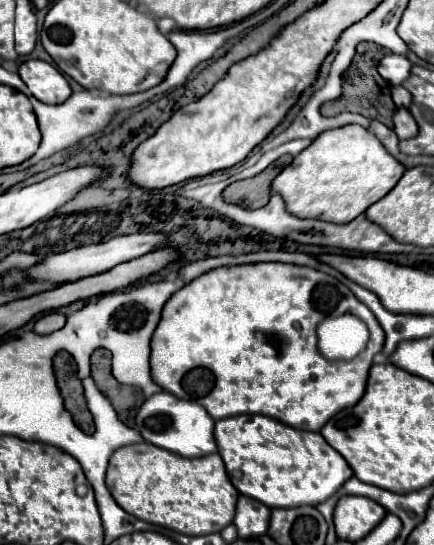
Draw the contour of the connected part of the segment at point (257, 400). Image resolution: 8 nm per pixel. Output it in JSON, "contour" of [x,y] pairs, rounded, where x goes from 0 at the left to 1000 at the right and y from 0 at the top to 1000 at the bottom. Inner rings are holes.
{"contour":[[[666,483],[505,490],[445,512],[380,556],[376,582],[348,626],[348,688],[366,710],[403,728],[472,747],[491,769],[597,758],[680,787],[735,791],[772,758],[813,747],[836,728],[859,655],[882,640],[882,629],[887,611],[859,574],[781,512],[753,501]],[[786,574],[832,582],[855,607],[855,626],[841,648],[804,666],[753,662],[730,648],[730,626],[717,622],[726,596],[744,582]],[[634,622],[647,626],[647,648],[629,637]]]}

